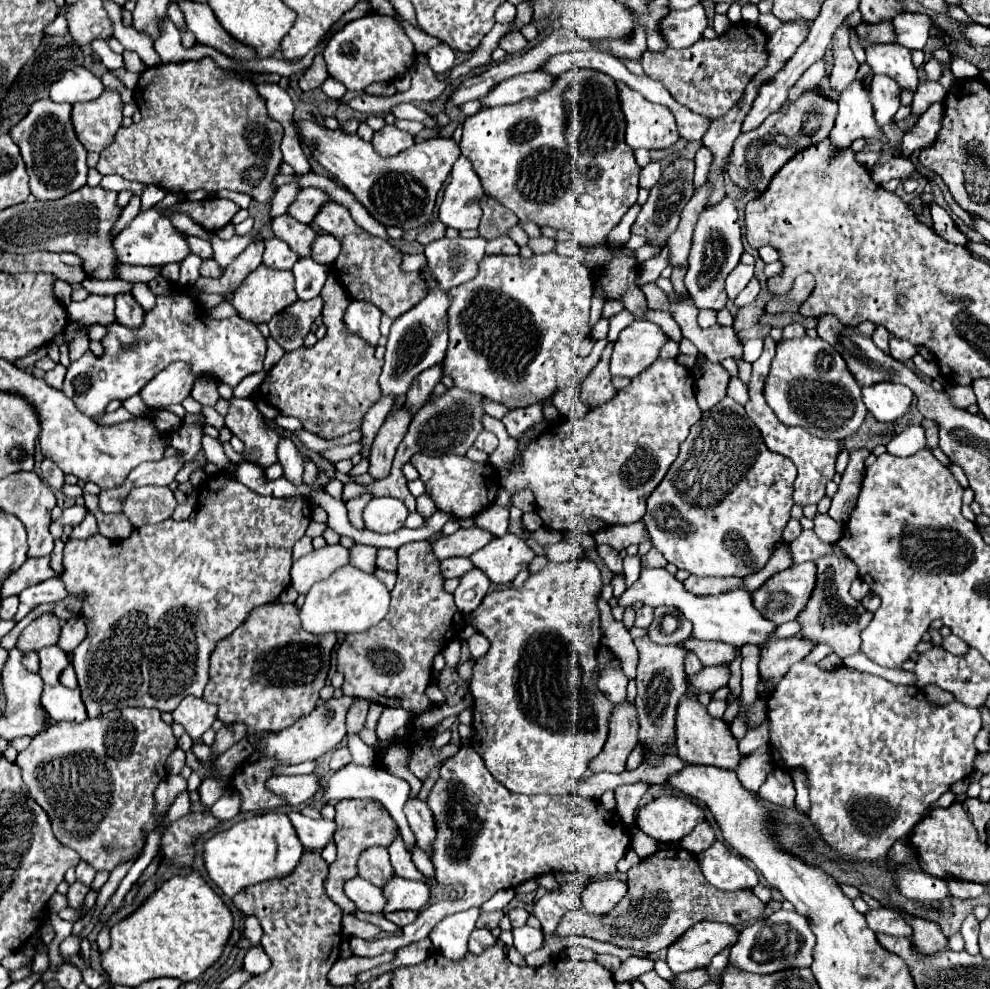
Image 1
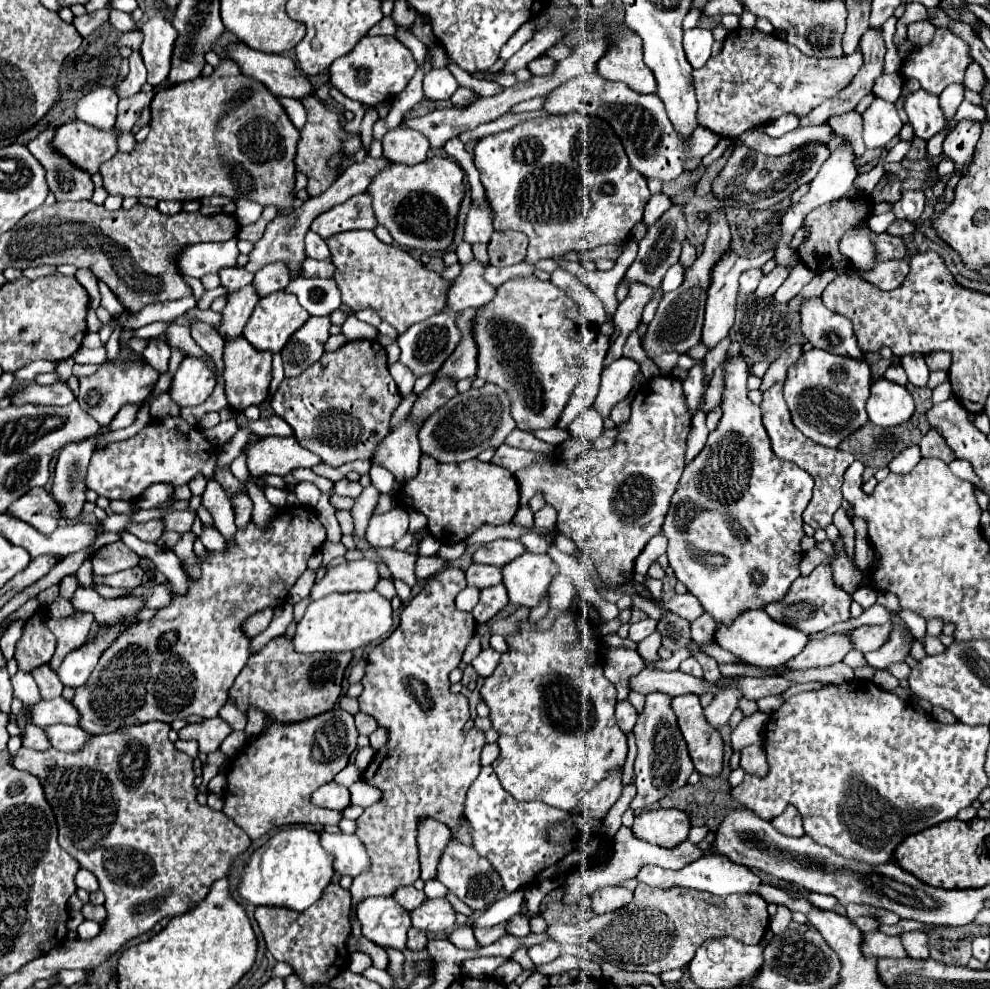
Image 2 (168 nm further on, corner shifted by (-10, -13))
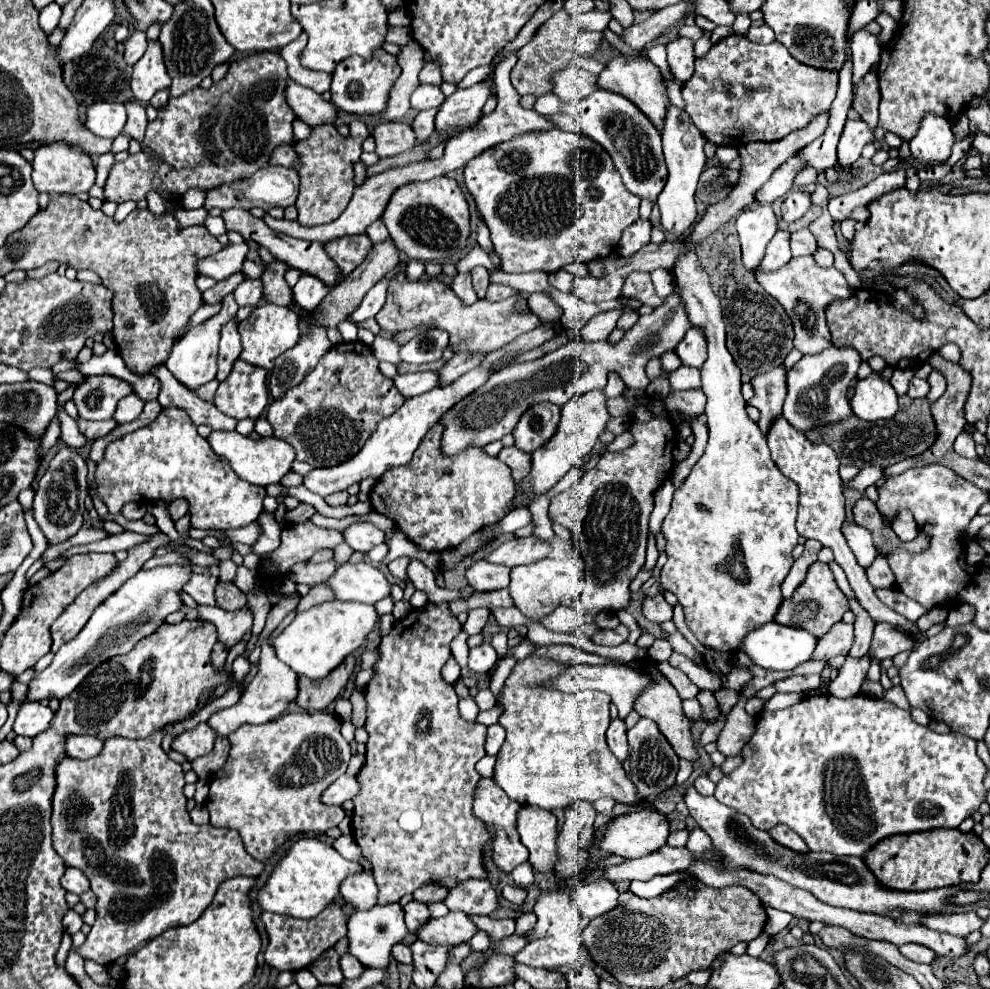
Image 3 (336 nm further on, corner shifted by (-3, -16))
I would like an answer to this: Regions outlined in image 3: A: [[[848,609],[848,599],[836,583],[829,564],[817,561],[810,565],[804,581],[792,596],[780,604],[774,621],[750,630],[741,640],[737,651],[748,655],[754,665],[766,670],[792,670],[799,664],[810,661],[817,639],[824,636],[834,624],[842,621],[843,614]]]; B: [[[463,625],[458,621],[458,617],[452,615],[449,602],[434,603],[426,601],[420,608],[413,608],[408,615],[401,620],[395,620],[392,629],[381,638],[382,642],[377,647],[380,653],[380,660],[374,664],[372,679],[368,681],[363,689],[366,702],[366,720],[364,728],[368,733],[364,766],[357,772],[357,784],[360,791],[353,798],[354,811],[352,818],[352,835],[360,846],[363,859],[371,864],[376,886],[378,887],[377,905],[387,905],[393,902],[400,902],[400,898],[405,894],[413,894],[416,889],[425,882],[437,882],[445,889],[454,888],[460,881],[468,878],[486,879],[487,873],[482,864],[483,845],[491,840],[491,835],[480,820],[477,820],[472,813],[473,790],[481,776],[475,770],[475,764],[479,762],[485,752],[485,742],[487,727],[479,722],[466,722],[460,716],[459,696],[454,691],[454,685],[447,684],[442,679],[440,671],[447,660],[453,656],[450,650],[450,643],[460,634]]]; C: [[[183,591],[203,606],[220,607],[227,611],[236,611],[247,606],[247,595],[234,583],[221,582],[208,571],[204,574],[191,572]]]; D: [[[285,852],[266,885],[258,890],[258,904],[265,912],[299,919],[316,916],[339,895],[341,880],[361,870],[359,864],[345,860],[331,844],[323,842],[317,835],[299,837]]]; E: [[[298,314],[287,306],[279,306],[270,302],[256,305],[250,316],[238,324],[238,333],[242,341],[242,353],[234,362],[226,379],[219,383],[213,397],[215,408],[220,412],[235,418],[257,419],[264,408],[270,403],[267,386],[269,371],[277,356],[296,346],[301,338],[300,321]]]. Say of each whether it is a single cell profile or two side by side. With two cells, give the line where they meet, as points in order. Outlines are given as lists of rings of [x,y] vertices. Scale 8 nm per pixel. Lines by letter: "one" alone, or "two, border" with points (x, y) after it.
A: two, border (774, 621), (784, 625), (800, 627), (817, 638)
B: one
C: two, border (218, 580), (214, 588), (217, 606)
D: one
E: two, border (239, 359), (241, 358), (253, 365), (264, 367), (268, 371)

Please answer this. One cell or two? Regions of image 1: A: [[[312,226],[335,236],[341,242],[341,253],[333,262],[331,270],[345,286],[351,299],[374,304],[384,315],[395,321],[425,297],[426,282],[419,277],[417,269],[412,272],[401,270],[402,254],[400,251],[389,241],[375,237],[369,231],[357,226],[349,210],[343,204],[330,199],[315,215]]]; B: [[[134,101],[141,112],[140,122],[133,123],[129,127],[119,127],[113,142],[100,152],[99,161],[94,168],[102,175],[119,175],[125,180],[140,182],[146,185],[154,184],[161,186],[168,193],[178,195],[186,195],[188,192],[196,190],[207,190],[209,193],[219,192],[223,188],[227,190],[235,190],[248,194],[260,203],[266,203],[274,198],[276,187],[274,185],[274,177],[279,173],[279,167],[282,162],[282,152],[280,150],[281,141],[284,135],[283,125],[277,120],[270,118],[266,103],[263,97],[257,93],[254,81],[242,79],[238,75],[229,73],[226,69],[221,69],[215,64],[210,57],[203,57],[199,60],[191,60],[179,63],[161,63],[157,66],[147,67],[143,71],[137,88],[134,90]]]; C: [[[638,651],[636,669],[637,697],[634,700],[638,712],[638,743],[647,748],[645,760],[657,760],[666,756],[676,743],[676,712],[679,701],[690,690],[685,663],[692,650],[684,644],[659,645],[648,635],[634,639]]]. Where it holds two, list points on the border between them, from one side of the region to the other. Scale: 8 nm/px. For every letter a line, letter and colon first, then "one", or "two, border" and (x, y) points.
A: one
B: one
C: one

